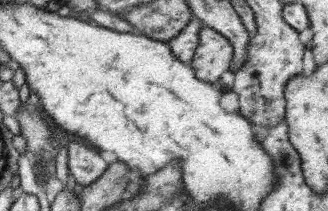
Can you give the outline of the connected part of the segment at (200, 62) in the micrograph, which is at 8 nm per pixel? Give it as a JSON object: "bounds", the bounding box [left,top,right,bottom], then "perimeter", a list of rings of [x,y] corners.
{"bounds":[188,24,231,84],"perimeter":[[[203,24],[198,29],[198,44],[188,63],[194,71],[195,78],[202,82],[216,84],[220,74],[230,67],[231,59],[230,41]]]}

